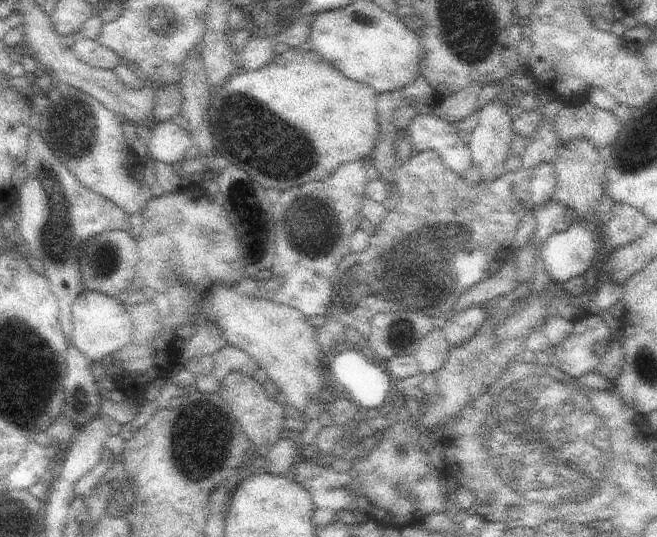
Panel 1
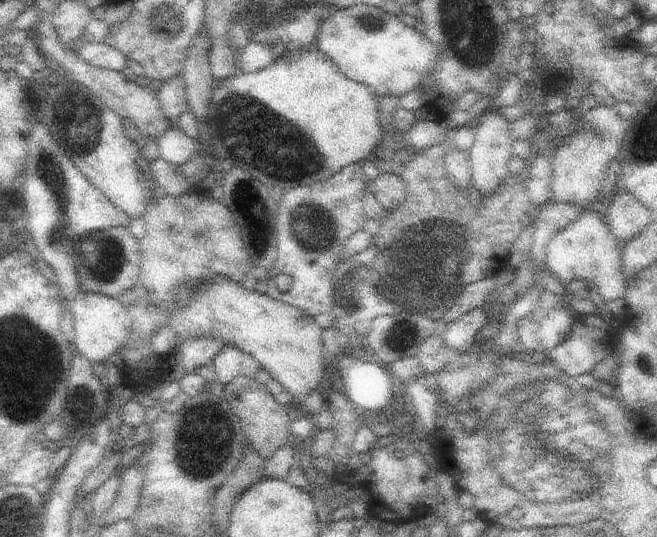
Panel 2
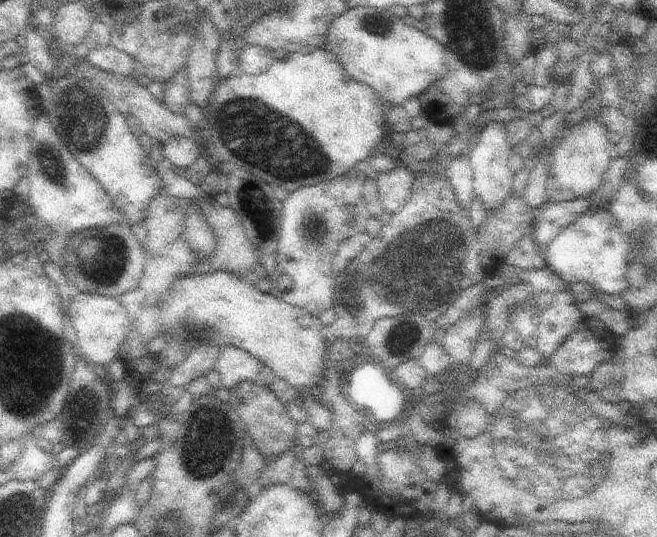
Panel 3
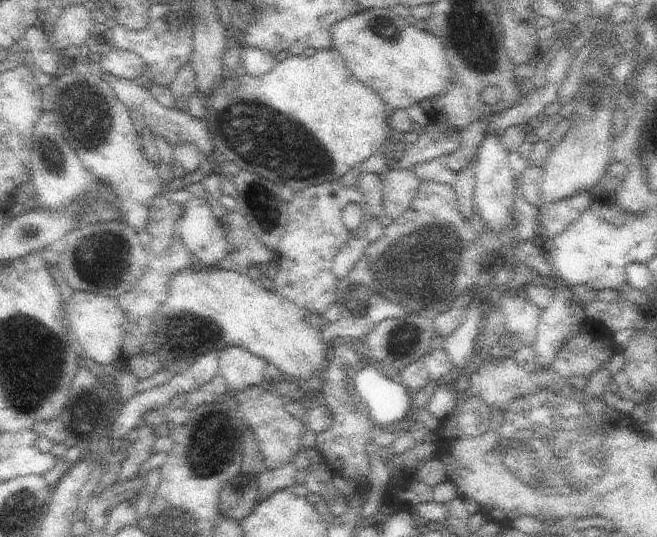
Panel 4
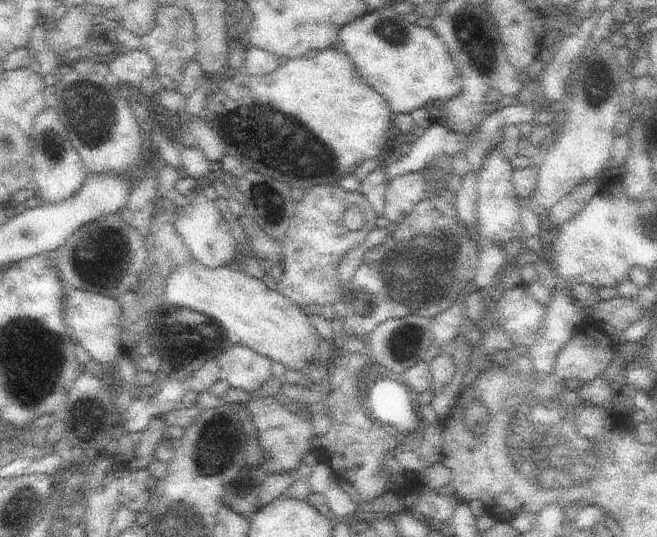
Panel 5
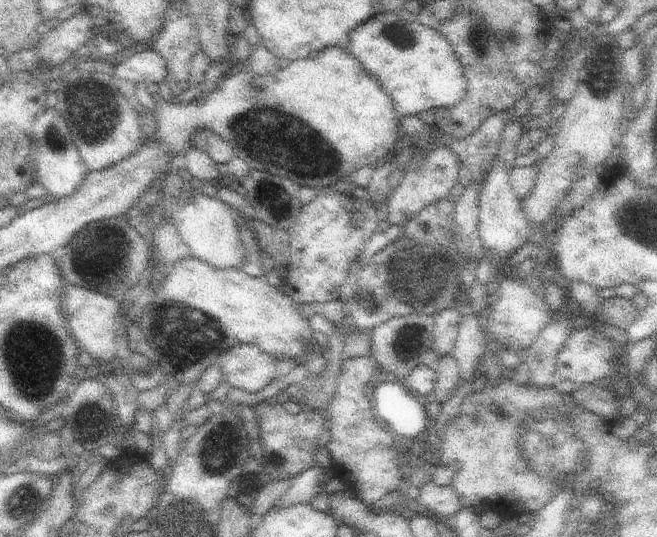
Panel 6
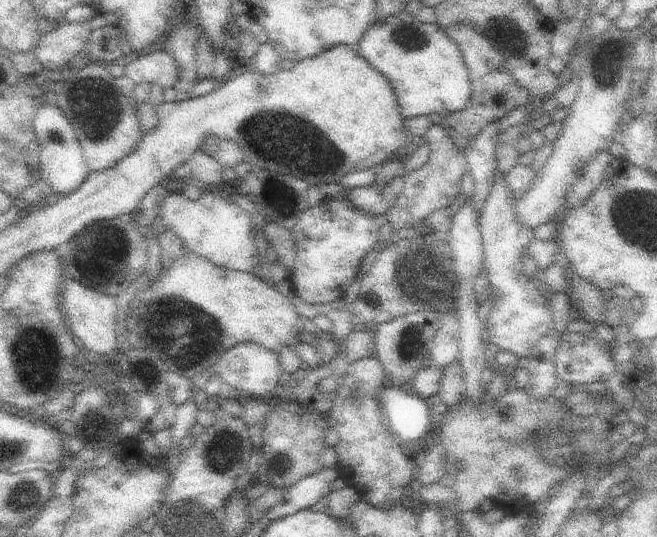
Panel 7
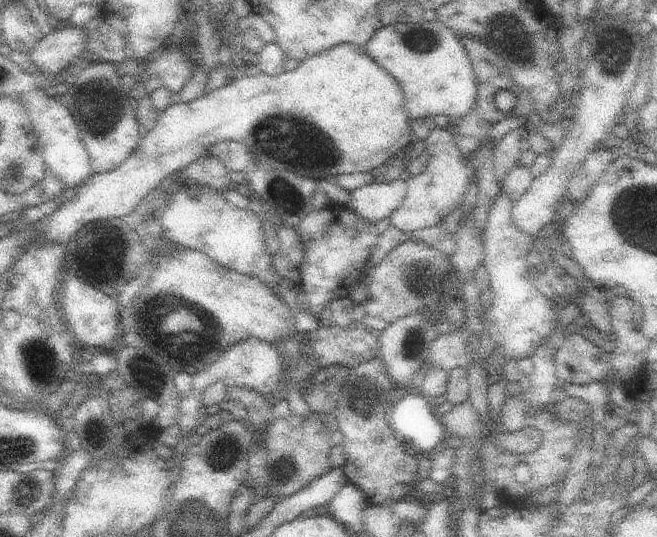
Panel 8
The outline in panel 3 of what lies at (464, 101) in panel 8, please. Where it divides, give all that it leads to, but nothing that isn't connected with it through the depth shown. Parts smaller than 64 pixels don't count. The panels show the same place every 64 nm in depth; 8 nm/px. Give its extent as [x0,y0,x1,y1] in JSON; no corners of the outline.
[323,8,447,108]

